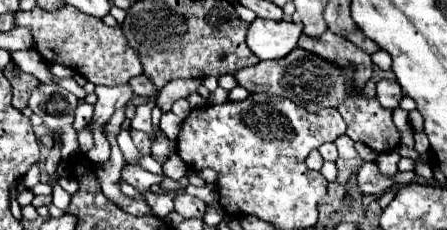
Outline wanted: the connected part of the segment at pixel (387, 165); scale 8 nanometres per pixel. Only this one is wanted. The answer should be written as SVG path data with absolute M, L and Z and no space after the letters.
M398 152L378 154L378 156L376 156L376 166L380 168L382 174L396 174L396 164L398 164L398 160L400 160Z

